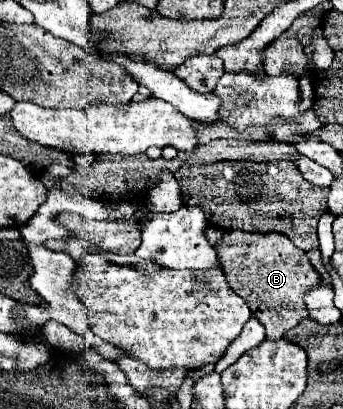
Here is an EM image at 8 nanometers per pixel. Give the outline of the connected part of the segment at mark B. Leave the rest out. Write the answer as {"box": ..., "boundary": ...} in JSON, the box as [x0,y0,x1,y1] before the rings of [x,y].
{"box":[218,230,321,340],"boundary":[[[231,230],[227,232],[227,244],[220,247],[218,257],[229,286],[249,304],[253,316],[265,326],[269,340],[283,338],[287,330],[307,318],[305,296],[309,290],[321,286],[321,274],[311,266],[307,254],[293,246],[285,234]]]}

